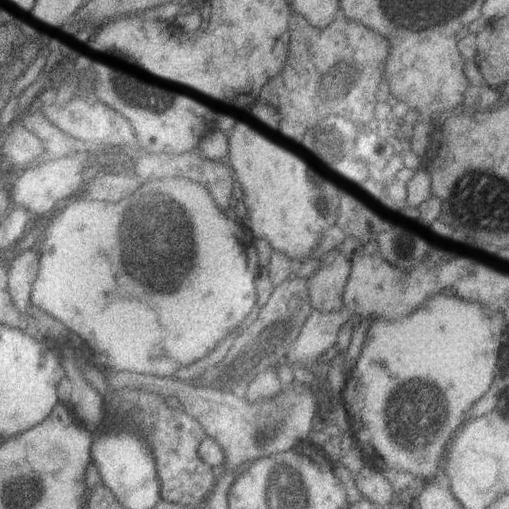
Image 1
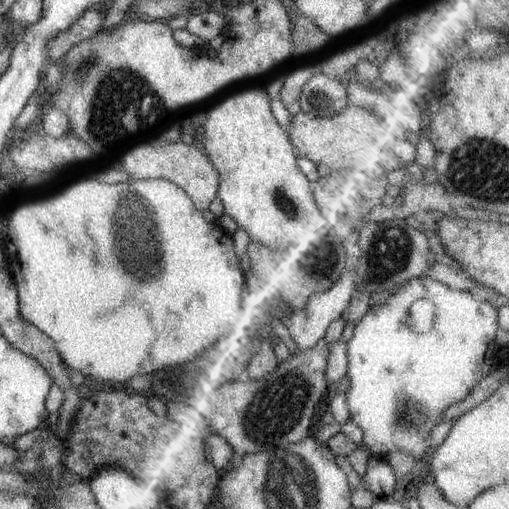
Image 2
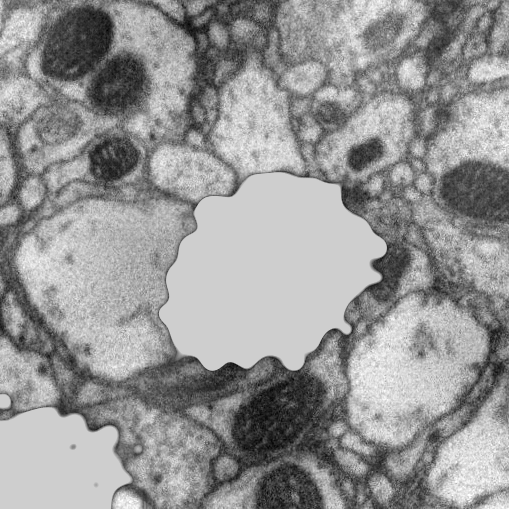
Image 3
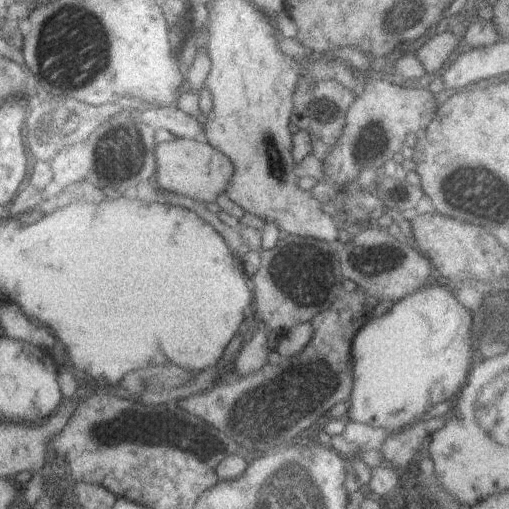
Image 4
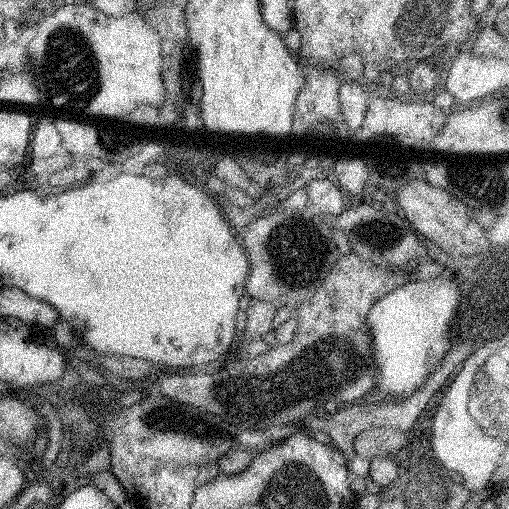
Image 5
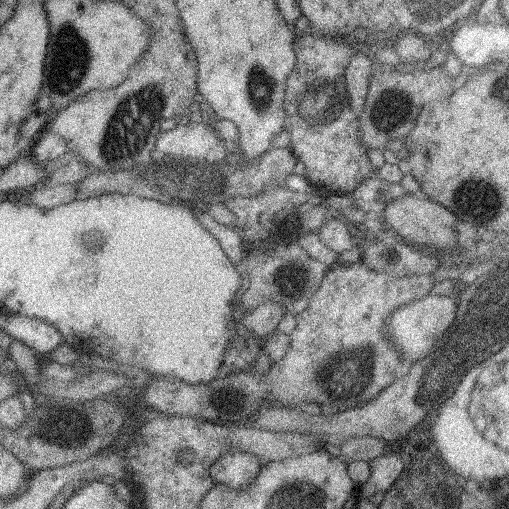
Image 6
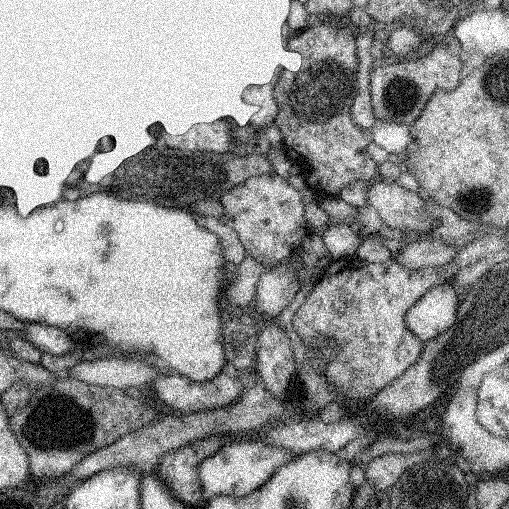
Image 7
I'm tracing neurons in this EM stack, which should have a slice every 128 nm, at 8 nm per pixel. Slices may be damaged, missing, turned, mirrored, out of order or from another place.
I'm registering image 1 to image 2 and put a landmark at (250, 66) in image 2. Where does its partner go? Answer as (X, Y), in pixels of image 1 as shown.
(239, 49)

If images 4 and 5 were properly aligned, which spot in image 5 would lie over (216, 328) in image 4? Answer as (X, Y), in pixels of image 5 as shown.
(216, 315)

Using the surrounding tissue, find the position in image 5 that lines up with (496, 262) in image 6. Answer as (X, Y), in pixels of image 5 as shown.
(496, 246)

